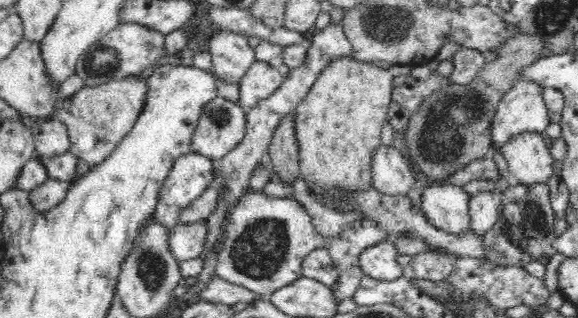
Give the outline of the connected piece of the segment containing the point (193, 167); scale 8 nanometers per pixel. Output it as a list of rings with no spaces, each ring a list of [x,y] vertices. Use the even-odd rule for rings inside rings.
[[[193,151],[179,157],[159,191],[154,218],[171,229],[179,223],[181,211],[195,201],[213,181],[213,160]]]

